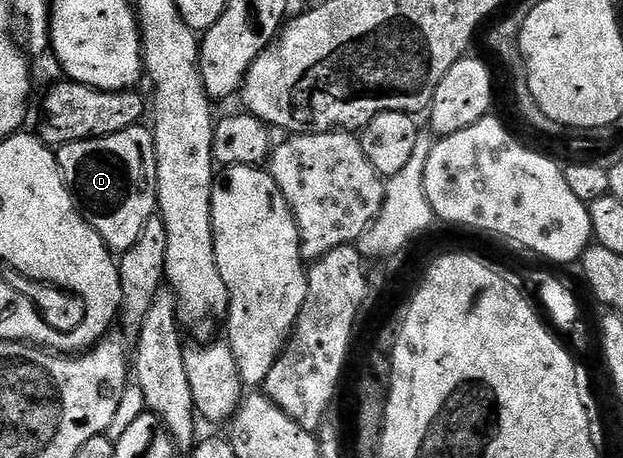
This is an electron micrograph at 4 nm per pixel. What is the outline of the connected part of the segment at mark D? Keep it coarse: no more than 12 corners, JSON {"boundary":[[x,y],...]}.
{"boundary":[[152,130],[56,148],[85,220],[123,253],[158,214]]}

